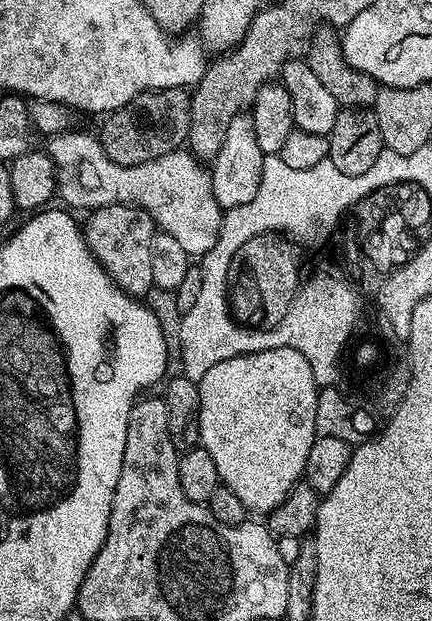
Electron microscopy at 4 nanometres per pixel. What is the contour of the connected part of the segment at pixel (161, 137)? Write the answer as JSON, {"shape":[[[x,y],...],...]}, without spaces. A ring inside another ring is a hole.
{"shape":[[[182,87],[146,91],[124,107],[110,112],[103,123],[103,132],[98,132],[99,143],[105,153],[117,165],[145,165],[165,153],[180,150],[187,142],[189,133],[189,109],[191,96]]]}

